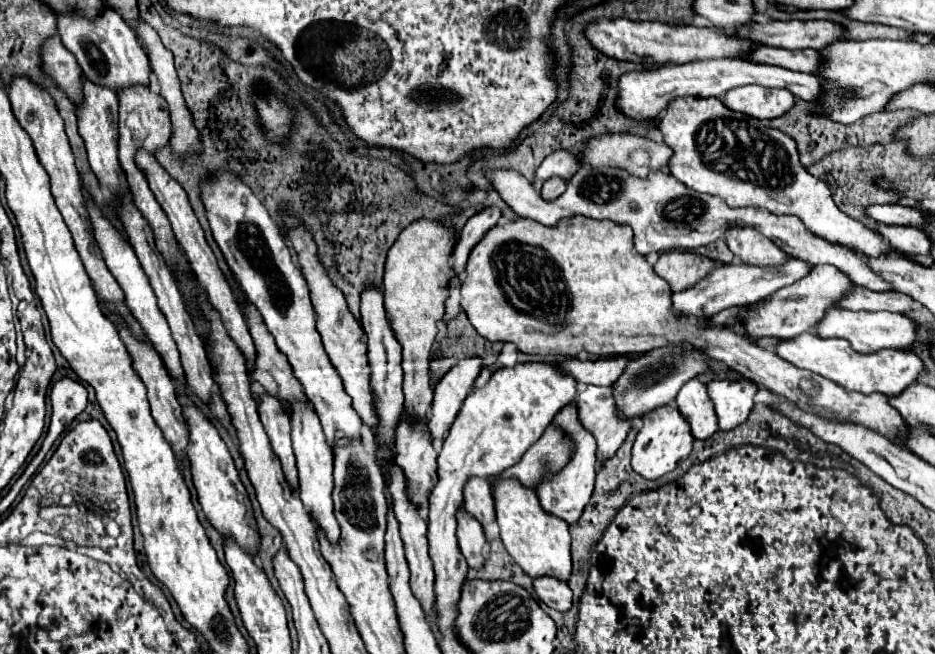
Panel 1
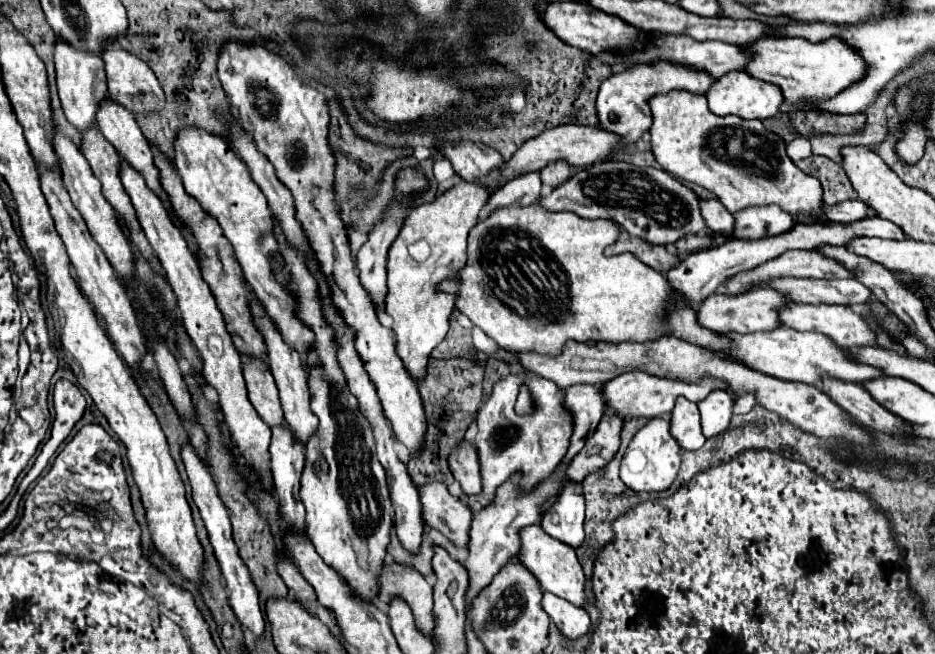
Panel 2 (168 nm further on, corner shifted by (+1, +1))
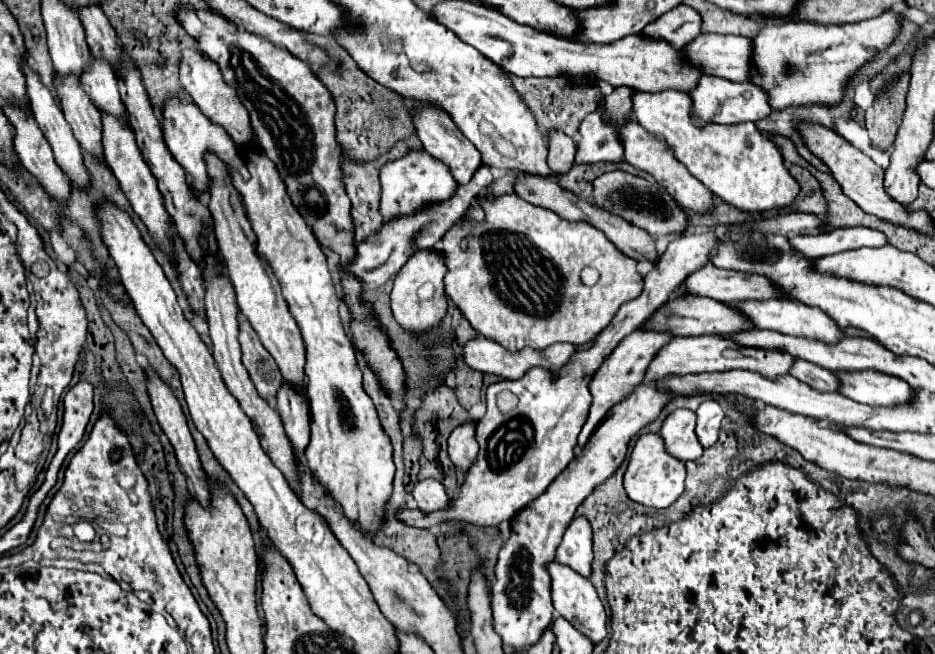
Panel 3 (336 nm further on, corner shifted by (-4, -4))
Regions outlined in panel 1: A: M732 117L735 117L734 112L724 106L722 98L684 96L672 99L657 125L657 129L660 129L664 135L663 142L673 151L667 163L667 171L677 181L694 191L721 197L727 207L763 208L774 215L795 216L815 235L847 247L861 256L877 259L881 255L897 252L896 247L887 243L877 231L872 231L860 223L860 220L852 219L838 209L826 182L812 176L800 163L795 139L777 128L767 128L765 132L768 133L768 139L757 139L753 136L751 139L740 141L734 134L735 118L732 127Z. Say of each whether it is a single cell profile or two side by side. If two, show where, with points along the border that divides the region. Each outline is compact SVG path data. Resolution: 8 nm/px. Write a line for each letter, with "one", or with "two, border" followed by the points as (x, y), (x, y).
A: one

